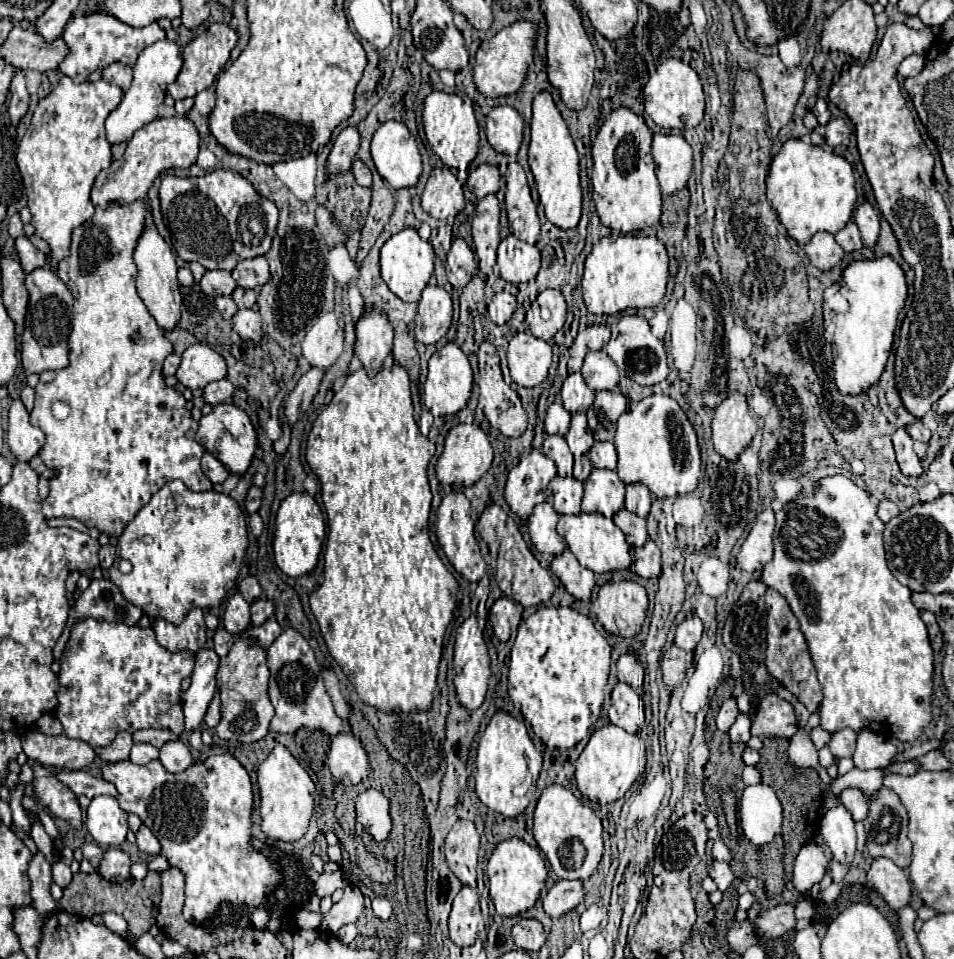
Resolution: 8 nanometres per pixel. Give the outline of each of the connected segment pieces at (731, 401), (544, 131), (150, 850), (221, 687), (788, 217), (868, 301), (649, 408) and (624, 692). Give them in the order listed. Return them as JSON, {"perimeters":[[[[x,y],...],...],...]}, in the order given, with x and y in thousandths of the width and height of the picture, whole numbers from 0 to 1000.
{"perimeters":[[[[765,411],[751,428],[746,436],[746,461],[748,469],[761,480],[769,482],[792,455],[795,444],[784,430],[782,415],[778,411]]],[[[566,96],[560,102],[558,111],[558,148],[553,156],[553,171],[562,188],[562,198],[566,213],[572,219],[574,231],[589,240],[606,236],[610,221],[610,196],[608,196],[608,177],[606,177],[606,158],[602,146],[574,96]]],[[[147,861],[147,865],[143,868],[143,882],[151,891],[161,891],[161,893],[168,891],[168,878],[164,876],[164,872],[153,861]]],[[[247,663],[239,684],[231,688],[229,697],[229,722],[231,722],[231,755],[226,763],[233,772],[262,776],[275,772],[283,763],[283,751],[287,747],[285,732],[281,730],[281,694],[279,678],[264,663]]],[[[836,144],[822,148],[809,165],[807,179],[803,184],[803,204],[826,246],[841,257],[847,254],[855,242],[881,242],[881,238],[885,238],[893,227],[899,206],[893,173],[883,163],[864,156],[862,152],[845,150]]],[[[933,269],[897,271],[887,282],[881,294],[864,304],[864,352],[872,361],[874,398],[883,411],[904,411],[918,403],[937,357],[941,327],[950,315],[950,292],[945,279]]],[[[696,411],[673,415],[648,436],[644,465],[648,471],[648,496],[654,505],[671,503],[686,519],[725,513],[734,498],[734,465],[730,450],[711,419]]],[[[648,711],[642,719],[642,736],[637,738],[639,755],[667,765],[675,757],[675,734],[669,719]]]]}

